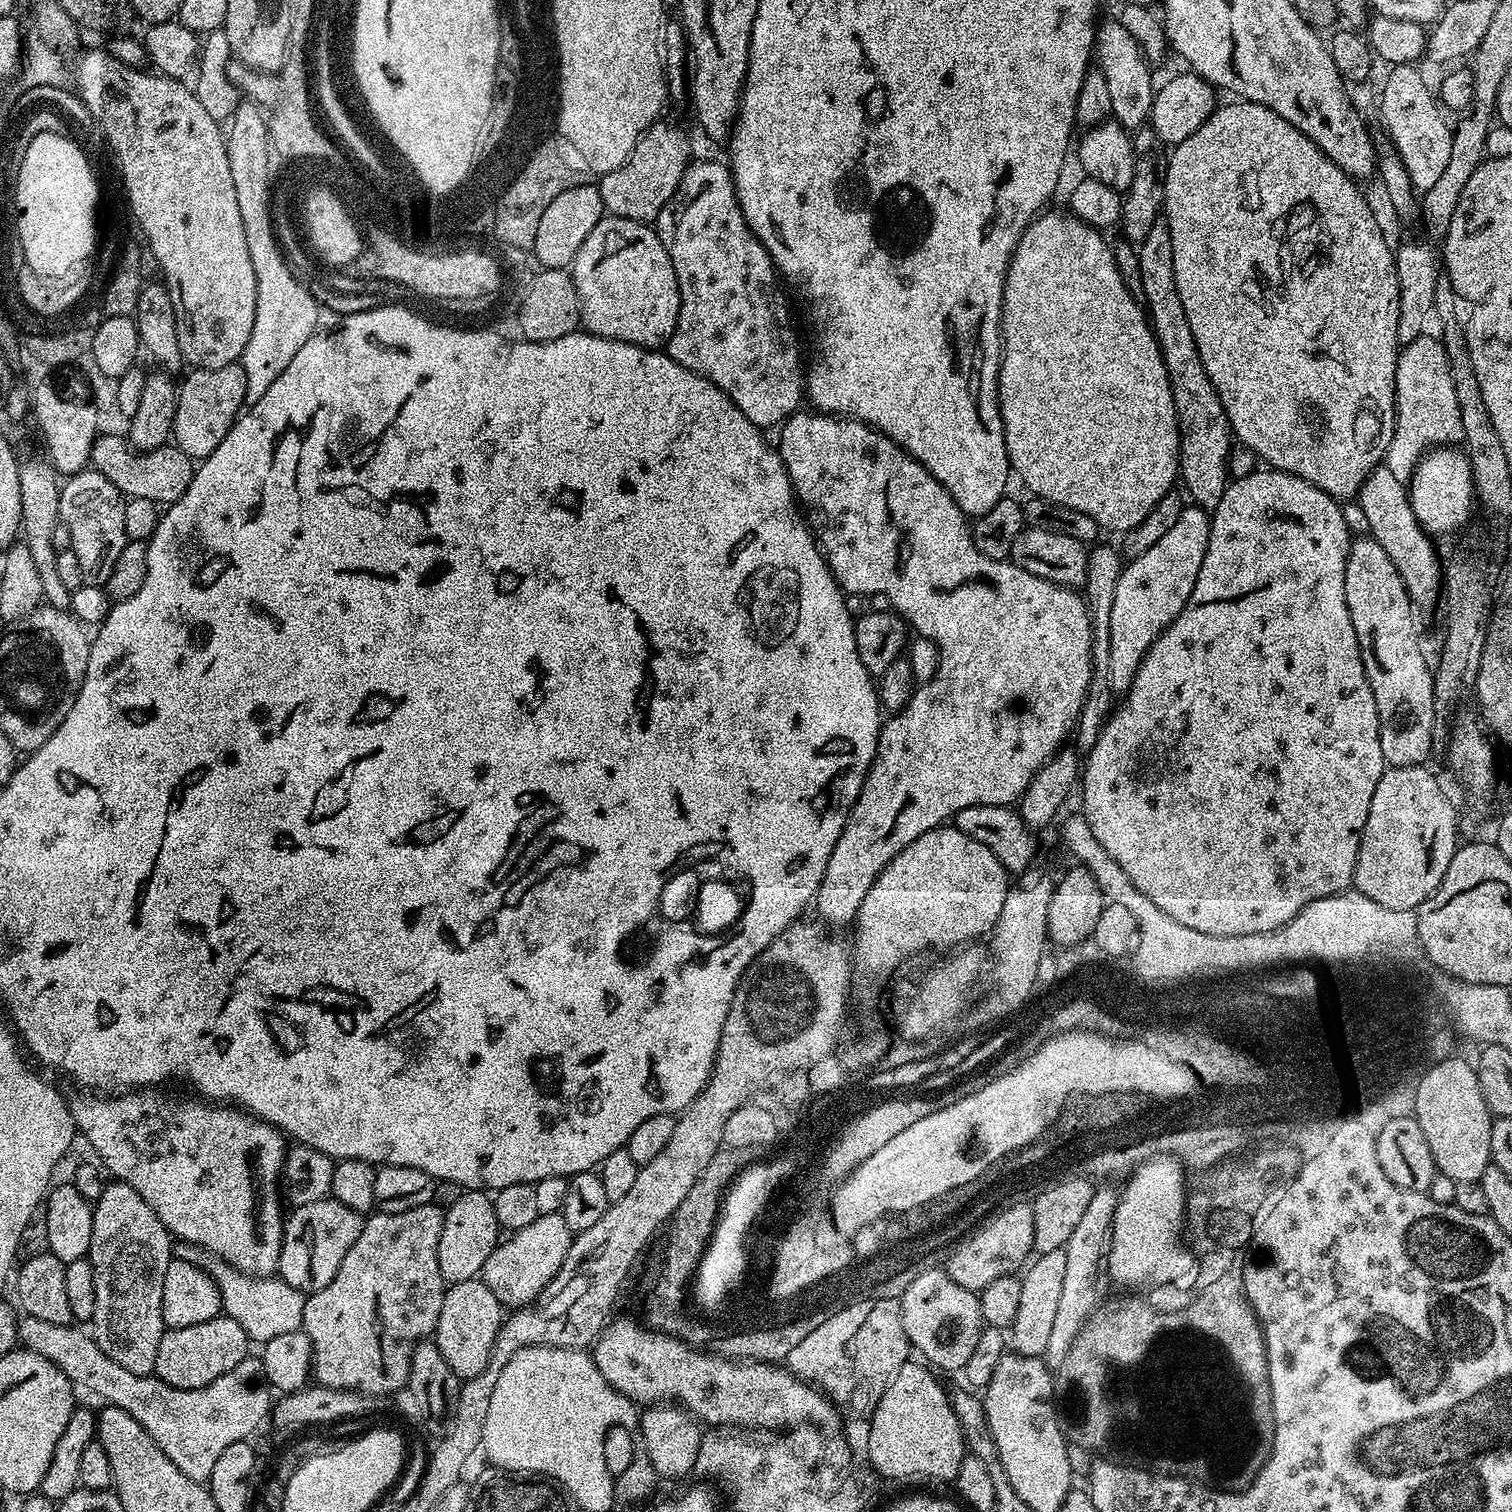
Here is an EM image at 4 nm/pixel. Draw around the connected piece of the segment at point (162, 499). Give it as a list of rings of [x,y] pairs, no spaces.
[[[103,433],[92,447],[91,467],[103,474],[111,484],[128,498],[144,498],[167,506],[186,496],[196,471],[193,460],[173,444],[149,451],[137,451],[119,434]]]

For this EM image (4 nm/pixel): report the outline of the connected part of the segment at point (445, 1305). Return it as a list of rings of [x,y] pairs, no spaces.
[[[483,1279],[458,1282],[445,1291],[434,1339],[446,1366],[450,1366],[460,1381],[478,1378],[478,1374],[486,1370],[490,1362],[490,1350],[494,1350],[494,1338],[501,1323],[502,1306]]]

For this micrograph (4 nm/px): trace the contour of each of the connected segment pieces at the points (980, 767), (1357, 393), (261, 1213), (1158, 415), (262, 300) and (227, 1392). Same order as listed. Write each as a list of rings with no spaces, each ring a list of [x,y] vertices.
[[[797,410],[784,421],[779,429],[781,432],[778,451],[788,471],[792,491],[796,493],[796,499],[806,513],[806,523],[812,529],[820,545],[820,551],[824,553],[824,559],[828,562],[828,569],[832,572],[833,578],[848,594],[853,592],[856,596],[872,596],[875,592],[881,592],[893,604],[889,605],[904,617],[909,629],[917,636],[930,638],[930,642],[934,642],[934,646],[940,652],[938,670],[934,678],[930,678],[930,682],[919,685],[913,691],[901,712],[891,713],[881,723],[880,741],[872,765],[866,774],[862,790],[850,810],[846,826],[838,842],[834,842],[834,854],[830,854],[830,862],[826,862],[826,874],[822,874],[822,882],[816,891],[814,908],[820,911],[819,919],[825,925],[836,929],[844,928],[847,924],[849,927],[855,921],[858,906],[862,906],[862,898],[866,898],[866,893],[870,890],[870,886],[874,886],[878,874],[882,874],[887,864],[902,850],[906,850],[906,846],[910,846],[914,838],[922,838],[922,834],[947,825],[959,812],[966,810],[966,806],[1015,805],[1020,795],[1030,786],[1034,774],[1038,774],[1041,766],[1065,747],[1067,740],[1064,739],[1067,736],[1069,739],[1077,727],[1077,720],[1087,696],[1087,688],[1090,686],[1092,627],[1085,597],[1077,589],[1063,588],[1054,582],[1046,582],[1046,578],[1038,578],[1022,570],[1017,564],[1008,560],[991,560],[986,558],[986,554],[979,552],[972,541],[969,517],[965,516],[958,502],[950,498],[946,486],[942,486],[942,482],[938,482],[938,478],[934,478],[934,474],[926,470],[926,466],[917,462],[906,449],[899,448],[889,436],[882,434],[876,428],[871,428],[869,424],[863,424],[860,420],[815,410],[804,411]]]
[[[1221,103],[1216,111],[1210,114],[1210,118],[1206,118],[1206,122],[1202,122],[1202,126],[1198,126],[1198,130],[1194,130],[1194,134],[1190,134],[1190,138],[1186,138],[1181,144],[1175,145],[1171,149],[1168,157],[1162,212],[1170,226],[1170,238],[1174,250],[1174,282],[1178,286],[1178,298],[1182,298],[1182,306],[1186,310],[1186,318],[1190,322],[1190,330],[1194,334],[1194,342],[1198,346],[1198,354],[1202,358],[1202,366],[1206,366],[1206,374],[1210,378],[1214,390],[1218,390],[1218,398],[1222,402],[1222,410],[1226,410],[1226,418],[1232,427],[1233,437],[1243,447],[1251,450],[1263,463],[1265,460],[1268,463],[1265,465],[1269,469],[1277,472],[1289,472],[1291,476],[1302,478],[1306,482],[1313,484],[1315,488],[1320,488],[1327,496],[1344,502],[1355,497],[1364,484],[1364,479],[1374,469],[1381,467],[1382,461],[1388,455],[1390,438],[1394,436],[1394,426],[1396,425],[1396,367],[1398,366],[1398,358],[1402,347],[1398,338],[1398,274],[1396,273],[1394,248],[1389,243],[1385,229],[1380,229],[1380,224],[1376,221],[1376,216],[1372,213],[1367,198],[1356,189],[1357,181],[1353,177],[1347,176],[1333,160],[1326,158],[1326,154],[1322,154],[1322,150],[1318,150],[1318,146],[1314,146],[1314,142],[1310,142],[1310,138],[1306,138],[1306,134],[1302,134],[1302,130],[1290,126],[1290,122],[1286,122],[1286,118],[1278,118],[1278,114],[1274,114],[1274,110],[1270,110],[1261,104],[1232,103],[1236,104]]]
[[[149,1086],[135,1090],[124,1090],[119,1094],[84,1094],[88,1096],[71,1097],[72,1120],[76,1124],[77,1133],[88,1139],[89,1146],[96,1151],[97,1158],[95,1157],[95,1159],[109,1173],[112,1171],[111,1175],[115,1179],[134,1186],[134,1190],[138,1190],[138,1194],[142,1194],[146,1206],[150,1206],[150,1210],[154,1210],[154,1214],[158,1214],[158,1218],[162,1222],[162,1226],[166,1226],[169,1236],[186,1244],[194,1244],[205,1253],[212,1252],[208,1254],[225,1260],[227,1264],[234,1266],[239,1272],[244,1272],[248,1276],[271,1277],[280,1267],[286,1219],[285,1209],[280,1209],[282,1192],[278,1187],[282,1180],[286,1157],[286,1137],[284,1133],[279,1128],[275,1128],[273,1124],[267,1124],[264,1120],[253,1116],[251,1112],[239,1106],[229,1106],[224,1102],[201,1102],[199,1099],[196,1099],[197,1101],[187,1100],[184,1096],[171,1096],[170,1093],[164,1091],[168,1090]]]
[[[1045,210],[1028,225],[1028,228],[1022,234],[1022,238],[1018,242],[1018,246],[1014,250],[1012,260],[1008,263],[1008,273],[1006,274],[1006,282],[1004,283],[1004,301],[1002,302],[1002,310],[1000,314],[1000,373],[998,374],[998,384],[996,386],[996,394],[1000,397],[1000,413],[1002,414],[1002,426],[1004,427],[1004,437],[1006,438],[1006,454],[1008,462],[1013,473],[1020,475],[1020,480],[1029,488],[1033,497],[1041,500],[1048,500],[1052,504],[1061,504],[1062,506],[1070,506],[1070,510],[1082,510],[1082,514],[1090,514],[1090,518],[1094,518],[1094,522],[1100,525],[1101,529],[1117,534],[1123,534],[1130,529],[1138,526],[1140,522],[1156,506],[1159,505],[1161,498],[1174,488],[1178,480],[1180,471],[1180,427],[1176,421],[1176,411],[1174,410],[1174,398],[1170,390],[1170,378],[1166,370],[1166,362],[1162,358],[1162,350],[1156,341],[1156,335],[1152,332],[1152,326],[1148,319],[1148,313],[1141,301],[1131,296],[1130,290],[1126,288],[1126,283],[1122,280],[1122,274],[1118,272],[1118,266],[1115,265],[1114,254],[1112,253],[1112,245],[1108,240],[1104,241],[1105,233],[1099,228],[1092,228],[1086,222],[1082,222],[1077,216],[1073,216],[1071,211],[1052,212],[1053,210]]]
[[[242,214],[242,230],[246,230],[246,250],[250,250],[250,262],[254,266],[254,278],[256,279],[254,330],[250,330],[250,342],[246,342],[246,350],[238,361],[246,370],[244,403],[248,406],[258,402],[258,398],[262,398],[262,394],[266,394],[266,390],[270,390],[270,386],[279,378],[282,370],[286,370],[286,366],[290,366],[294,354],[298,354],[298,350],[302,350],[302,346],[306,346],[306,342],[310,342],[310,338],[316,335],[321,327],[320,315],[322,315],[320,304],[310,294],[310,290],[306,290],[306,286],[302,286],[302,282],[298,282],[295,274],[288,269],[288,263],[285,262],[284,256],[280,252],[274,230],[272,228],[266,230],[266,238],[262,238],[262,234],[252,234],[250,228],[252,228],[252,224],[248,222],[248,216]]]
[[[21,1315],[18,1322],[18,1338],[27,1351],[42,1354],[42,1358],[54,1362],[54,1366],[58,1366],[58,1370],[62,1370],[62,1374],[66,1374],[68,1381],[77,1389],[85,1388],[86,1391],[101,1396],[105,1405],[113,1404],[126,1410],[126,1414],[130,1414],[130,1418],[134,1418],[134,1422],[141,1424],[146,1434],[150,1434],[150,1438],[158,1442],[162,1454],[166,1454],[166,1458],[170,1458],[170,1462],[174,1462],[174,1466],[178,1466],[178,1470],[182,1470],[186,1478],[201,1482],[208,1481],[214,1470],[214,1462],[218,1462],[222,1450],[226,1450],[226,1446],[239,1440],[248,1440],[257,1431],[255,1428],[264,1419],[266,1421],[269,1419],[270,1388],[262,1375],[262,1364],[259,1359],[246,1358],[238,1362],[234,1370],[222,1374],[222,1378],[214,1378],[214,1382],[201,1388],[175,1388],[155,1374],[151,1376],[130,1374],[130,1370],[118,1366],[114,1358],[105,1354],[91,1334],[85,1329],[83,1332],[80,1328],[83,1327],[72,1324],[51,1324],[42,1322],[42,1318]]]

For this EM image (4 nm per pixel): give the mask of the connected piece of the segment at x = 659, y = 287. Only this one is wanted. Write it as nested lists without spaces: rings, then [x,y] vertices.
[[[605,215],[590,230],[570,265],[580,299],[583,331],[607,340],[660,350],[674,334],[680,313],[678,278],[655,227],[639,220]]]

